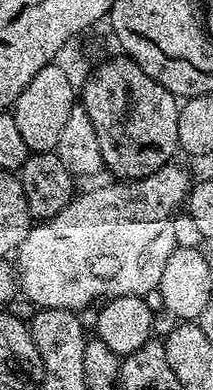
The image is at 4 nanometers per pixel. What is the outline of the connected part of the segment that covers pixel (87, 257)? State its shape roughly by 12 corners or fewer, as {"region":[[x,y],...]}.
{"region":[[177,163],[79,191],[18,247],[21,295],[149,297],[178,247]]}

